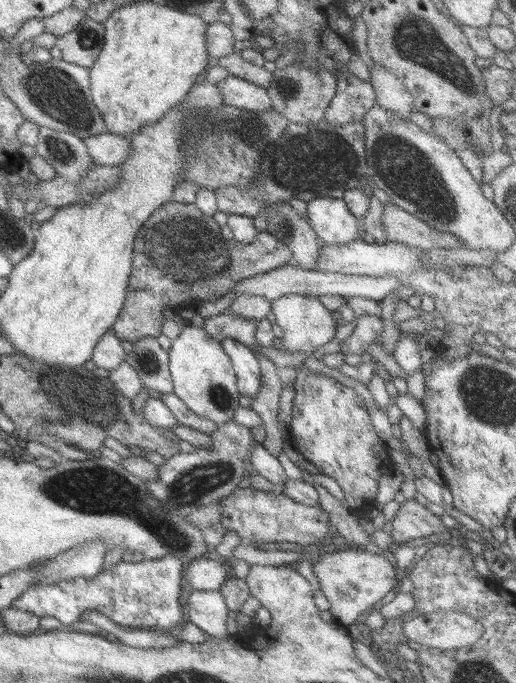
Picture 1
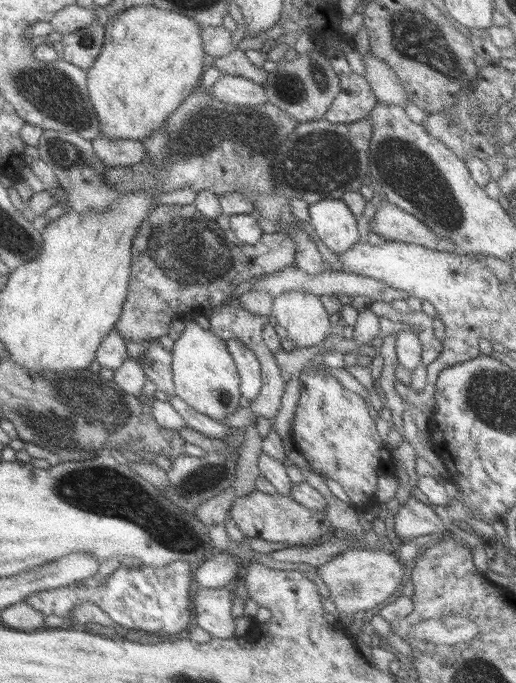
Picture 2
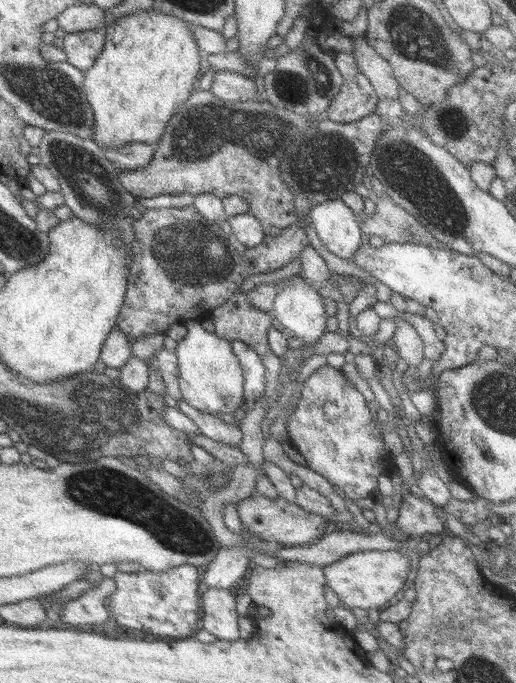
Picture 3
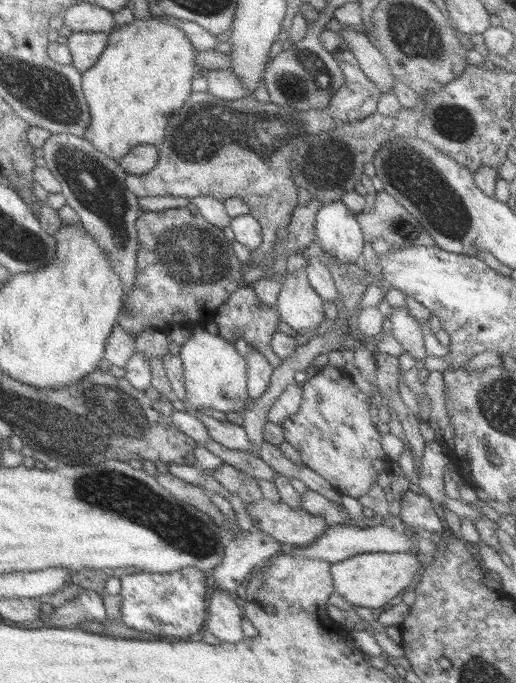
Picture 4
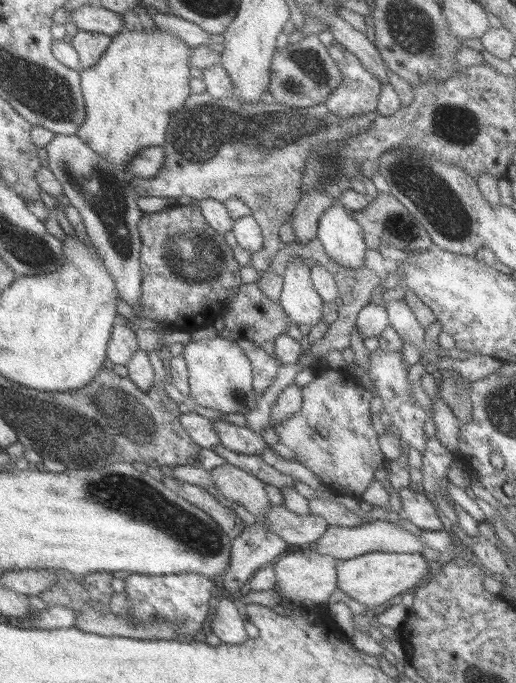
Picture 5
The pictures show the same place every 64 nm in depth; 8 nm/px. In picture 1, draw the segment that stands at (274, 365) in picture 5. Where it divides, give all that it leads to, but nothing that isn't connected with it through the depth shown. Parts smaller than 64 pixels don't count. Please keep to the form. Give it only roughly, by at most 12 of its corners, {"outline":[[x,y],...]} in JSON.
{"outline":[[221,339],[237,376],[237,389],[253,399],[261,387],[255,352],[236,339]]}

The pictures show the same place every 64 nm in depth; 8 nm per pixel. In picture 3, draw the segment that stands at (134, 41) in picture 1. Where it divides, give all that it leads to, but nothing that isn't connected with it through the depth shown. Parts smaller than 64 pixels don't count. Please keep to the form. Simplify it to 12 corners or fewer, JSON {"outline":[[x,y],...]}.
{"outline":[[154,10],[105,28],[83,91],[100,149],[157,146],[203,58]]}

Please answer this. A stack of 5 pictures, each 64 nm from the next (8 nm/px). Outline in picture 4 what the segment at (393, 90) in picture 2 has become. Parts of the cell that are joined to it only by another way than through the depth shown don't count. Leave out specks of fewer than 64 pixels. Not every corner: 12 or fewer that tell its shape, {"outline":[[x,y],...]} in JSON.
{"outline":[[339,32],[346,50],[381,94],[395,79],[386,59],[361,34]]}

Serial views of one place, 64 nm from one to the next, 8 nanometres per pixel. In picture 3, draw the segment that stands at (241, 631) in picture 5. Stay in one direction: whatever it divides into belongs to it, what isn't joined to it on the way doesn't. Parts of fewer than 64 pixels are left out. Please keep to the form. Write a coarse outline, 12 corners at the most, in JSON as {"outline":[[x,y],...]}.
{"outline":[[201,593],[199,629],[217,640],[239,640],[236,595]]}

